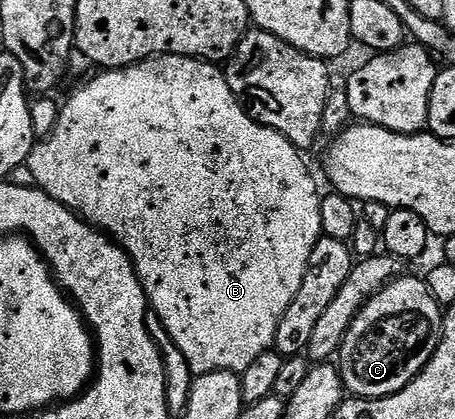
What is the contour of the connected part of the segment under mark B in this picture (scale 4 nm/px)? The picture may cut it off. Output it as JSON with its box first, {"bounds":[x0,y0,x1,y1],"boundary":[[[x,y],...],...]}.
{"bounds":[26,53,322,375],"boundary":[[[165,53],[147,57],[145,61],[124,69],[110,69],[97,74],[85,89],[78,90],[68,102],[63,102],[60,118],[50,136],[37,140],[33,145],[26,162],[32,180],[37,189],[51,195],[88,224],[107,233],[128,252],[155,320],[157,317],[164,324],[169,339],[184,356],[192,375],[214,371],[242,374],[250,363],[254,363],[254,359],[258,359],[258,355],[269,352],[275,346],[278,323],[282,315],[286,315],[286,307],[294,303],[294,295],[298,295],[298,287],[302,287],[302,279],[310,263],[310,251],[314,251],[314,243],[318,243],[322,236],[322,193],[316,190],[316,181],[304,162],[305,154],[295,149],[286,135],[260,125],[246,112],[219,64],[201,61],[199,57]]]}

